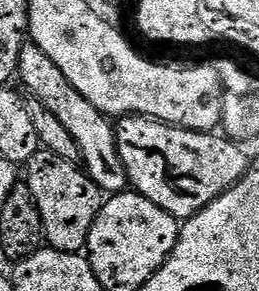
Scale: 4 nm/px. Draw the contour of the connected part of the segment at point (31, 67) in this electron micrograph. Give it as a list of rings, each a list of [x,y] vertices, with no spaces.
[[[26,51],[19,69],[19,76],[20,79],[25,79],[26,86],[37,95],[38,102],[69,131],[70,136],[81,147],[81,156],[85,159],[84,171],[88,172],[89,177],[99,185],[101,191],[106,194],[126,191],[127,173],[117,153],[115,128],[105,113],[93,106],[71,84],[63,70],[48,57],[45,51]]]

